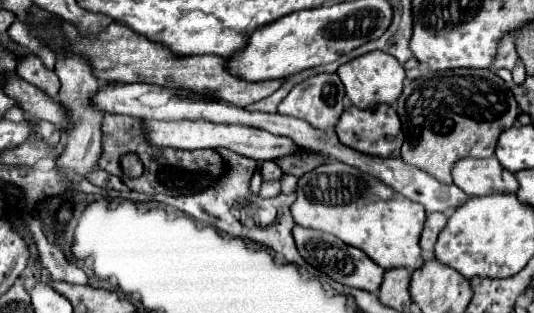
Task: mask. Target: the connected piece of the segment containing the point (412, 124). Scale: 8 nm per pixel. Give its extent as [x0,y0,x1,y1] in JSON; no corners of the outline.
[396,69,518,183]

